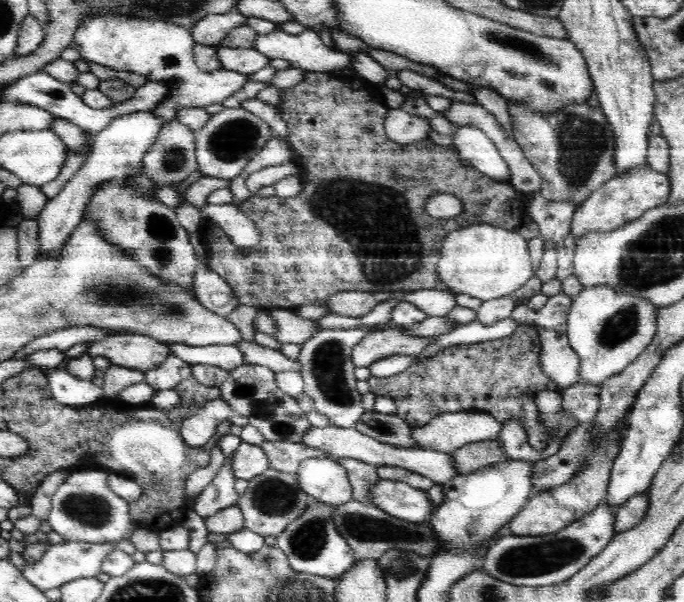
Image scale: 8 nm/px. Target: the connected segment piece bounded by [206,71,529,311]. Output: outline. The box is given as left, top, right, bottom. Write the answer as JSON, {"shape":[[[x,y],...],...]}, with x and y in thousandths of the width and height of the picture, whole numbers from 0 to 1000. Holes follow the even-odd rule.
{"shape":[[[450,118],[447,130],[444,130],[439,140],[412,150],[408,173],[404,178],[412,193],[412,199],[420,206],[420,226],[415,233],[427,249],[425,267],[434,271],[439,282],[446,287],[442,316],[439,322],[424,326],[424,329],[404,324],[377,329],[374,324],[368,322],[364,331],[348,337],[348,344],[354,347],[354,354],[365,362],[365,365],[371,365],[370,370],[379,379],[383,395],[392,392],[392,405],[389,409],[383,405],[382,399],[382,402],[371,410],[376,420],[368,422],[368,429],[365,429],[365,445],[363,445],[365,455],[361,455],[361,462],[357,462],[357,458],[339,458],[342,445],[327,445],[327,442],[330,442],[327,435],[330,435],[330,429],[333,429],[330,422],[307,422],[307,429],[301,432],[301,437],[310,444],[322,460],[333,468],[346,498],[354,505],[360,505],[360,508],[380,508],[386,515],[414,512],[433,517],[440,508],[447,508],[449,505],[475,508],[478,498],[487,488],[497,483],[558,483],[579,487],[621,482],[626,478],[658,483],[658,480],[643,467],[643,455],[640,455],[639,450],[642,419],[645,415],[643,405],[646,405],[646,399],[655,392],[658,382],[662,384],[667,375],[693,375],[693,369],[696,369],[696,372],[713,370],[734,377],[735,380],[753,382],[757,380],[759,375],[763,375],[763,370],[769,369],[773,359],[773,344],[768,322],[759,319],[757,314],[751,314],[746,301],[730,301],[728,297],[716,296],[711,292],[711,289],[699,286],[693,279],[683,279],[683,276],[673,269],[667,251],[661,244],[632,239],[626,228],[596,241],[580,239],[569,233],[563,219],[561,206],[563,194],[570,179],[556,163],[553,145],[539,135],[529,133],[526,145],[515,145],[509,140],[509,133],[503,133],[503,130],[496,133],[496,130],[485,130],[478,120]],[[640,319],[662,322],[675,331],[678,346],[675,346],[675,352],[670,357],[670,365],[635,365],[632,359],[626,359],[626,355],[620,352],[620,336],[626,332],[632,322],[640,322]],[[474,355],[488,355],[488,372],[480,369],[482,362],[474,362]]]}

